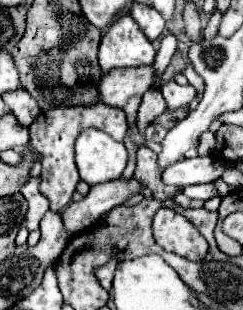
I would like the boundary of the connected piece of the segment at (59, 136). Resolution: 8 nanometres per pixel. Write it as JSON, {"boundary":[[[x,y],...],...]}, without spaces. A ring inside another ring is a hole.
{"boundary":[[[98,103],[94,107],[54,107],[44,111],[32,125],[30,125],[30,145],[42,153],[42,183],[40,191],[50,199],[52,211],[62,211],[70,201],[72,193],[80,181],[76,163],[74,163],[74,139],[88,127],[100,129],[108,133],[112,139],[122,141],[126,135],[126,115],[122,109],[108,107]]]}

